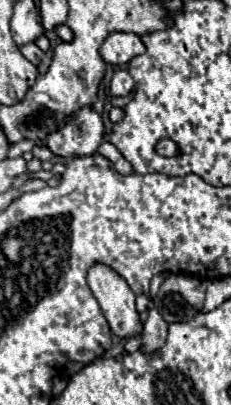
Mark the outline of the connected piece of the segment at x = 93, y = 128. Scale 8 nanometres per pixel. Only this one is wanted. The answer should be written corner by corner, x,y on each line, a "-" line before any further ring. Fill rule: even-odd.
84,107
78,113
66,117
66,123
56,133
46,137
46,147
58,157
94,155
104,141
104,125
100,115
92,107

